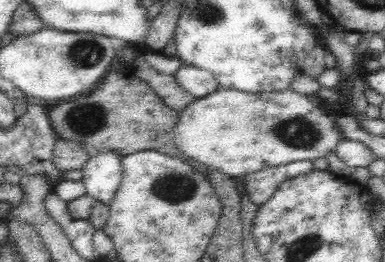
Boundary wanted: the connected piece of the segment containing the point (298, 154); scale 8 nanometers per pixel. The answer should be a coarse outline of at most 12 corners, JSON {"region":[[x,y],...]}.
{"region":[[218,86],[172,126],[184,160],[232,179],[334,152],[295,91]]}

